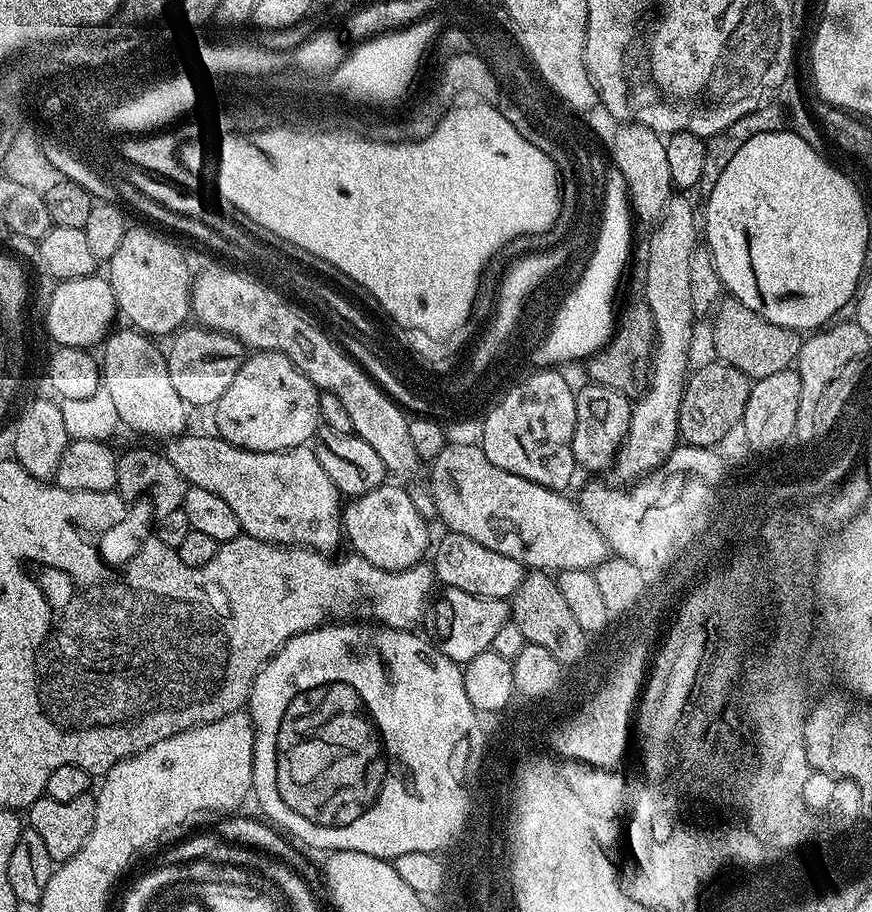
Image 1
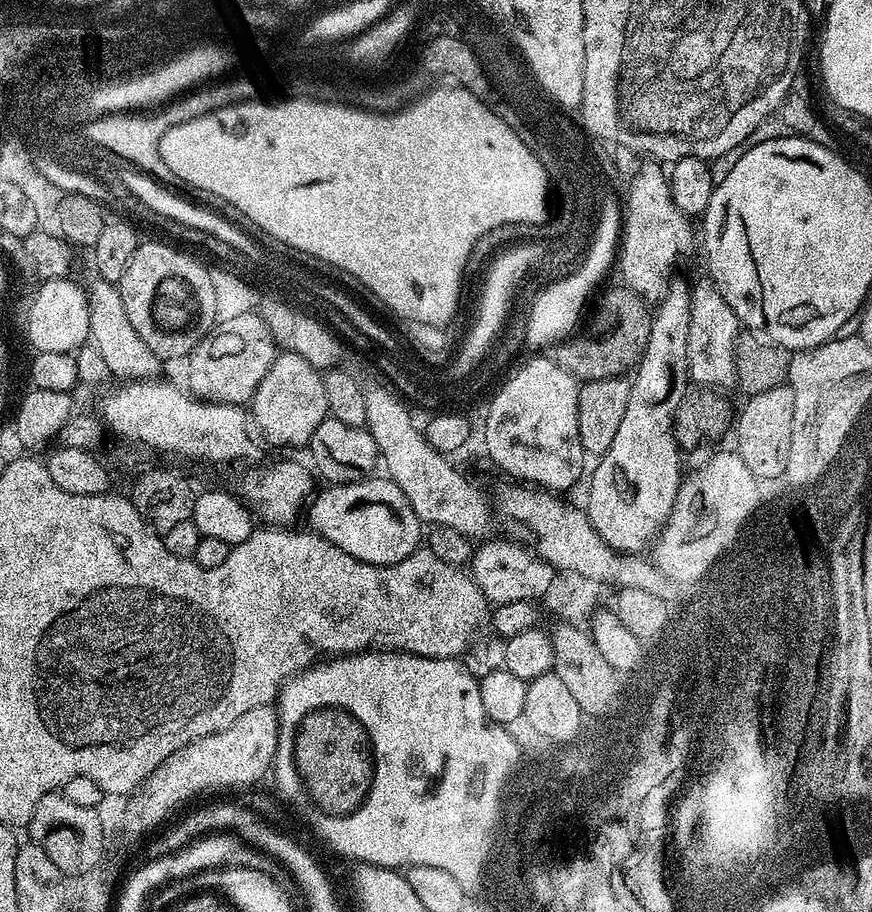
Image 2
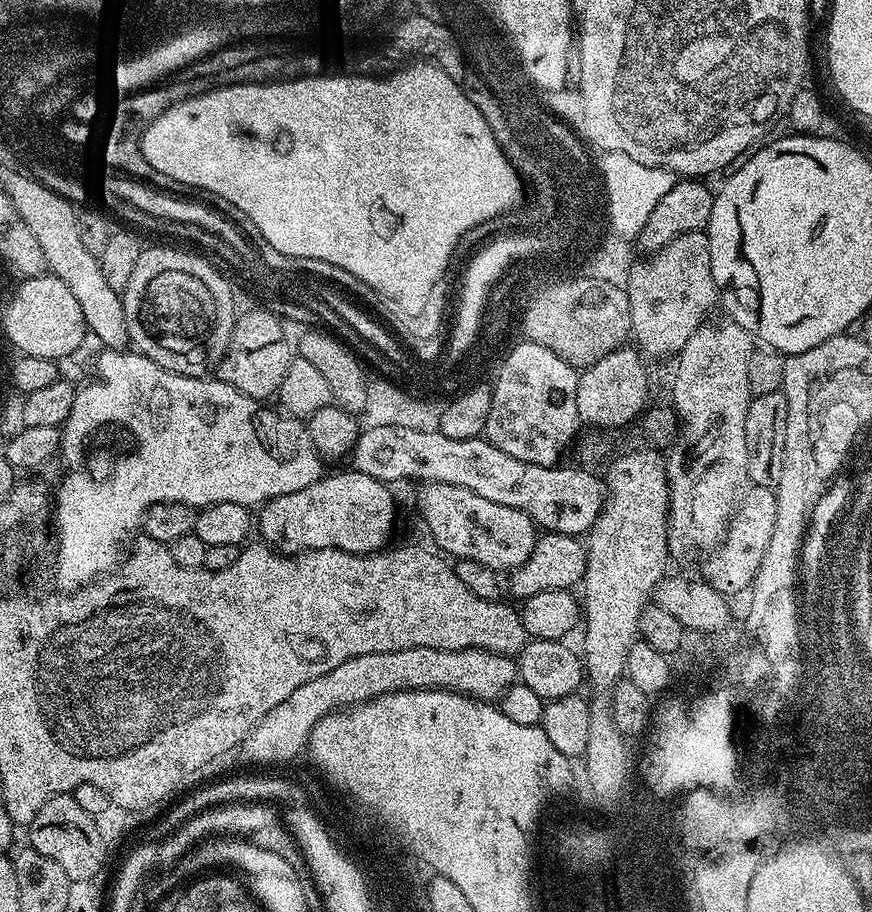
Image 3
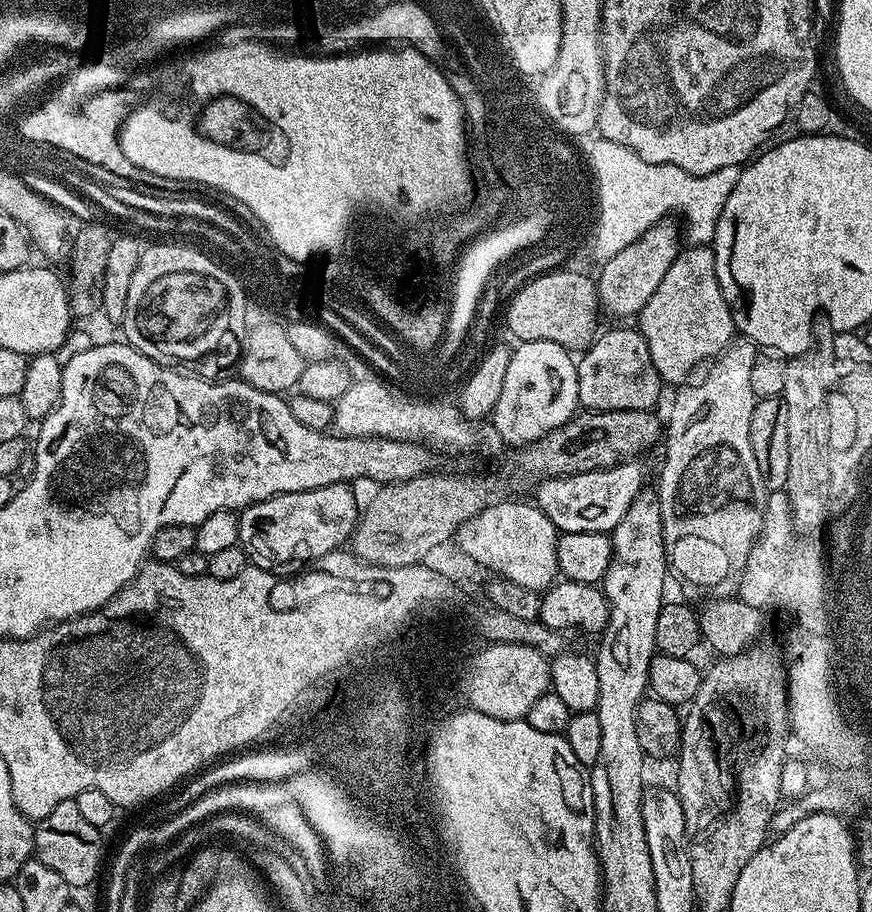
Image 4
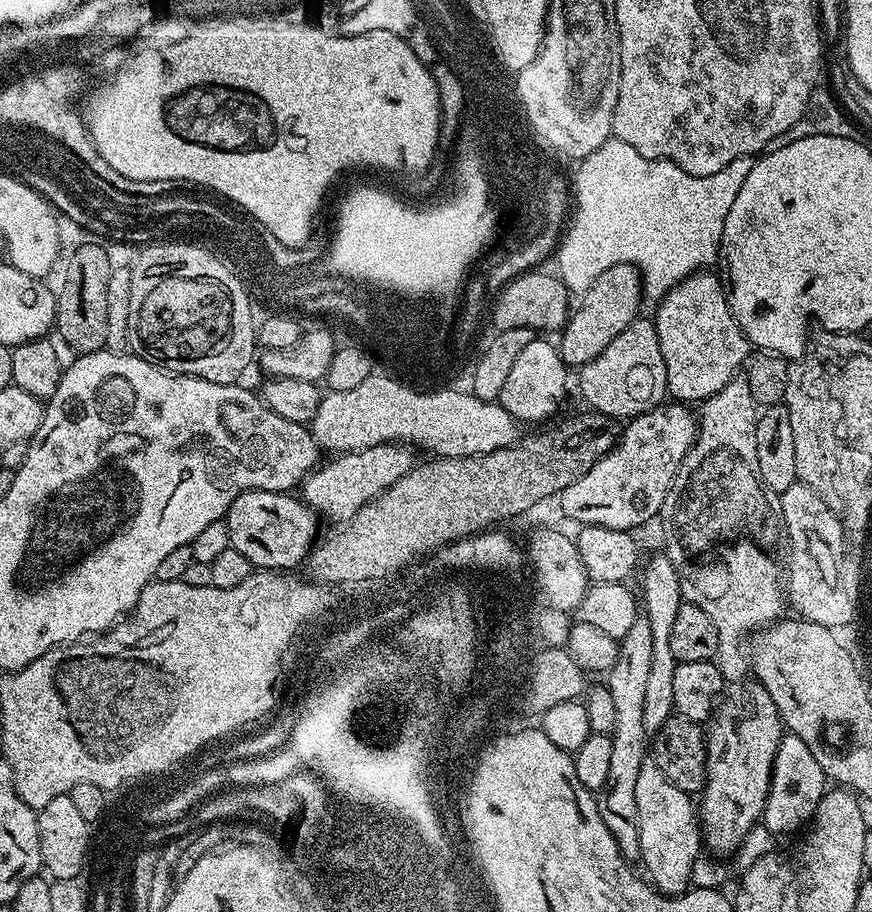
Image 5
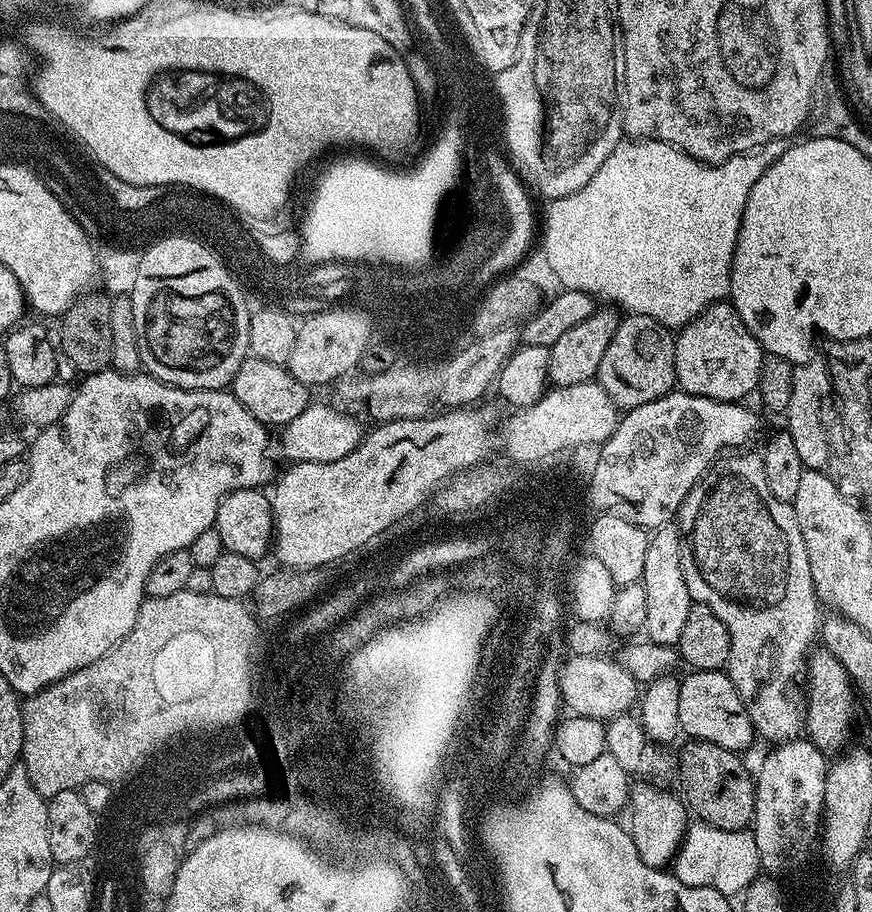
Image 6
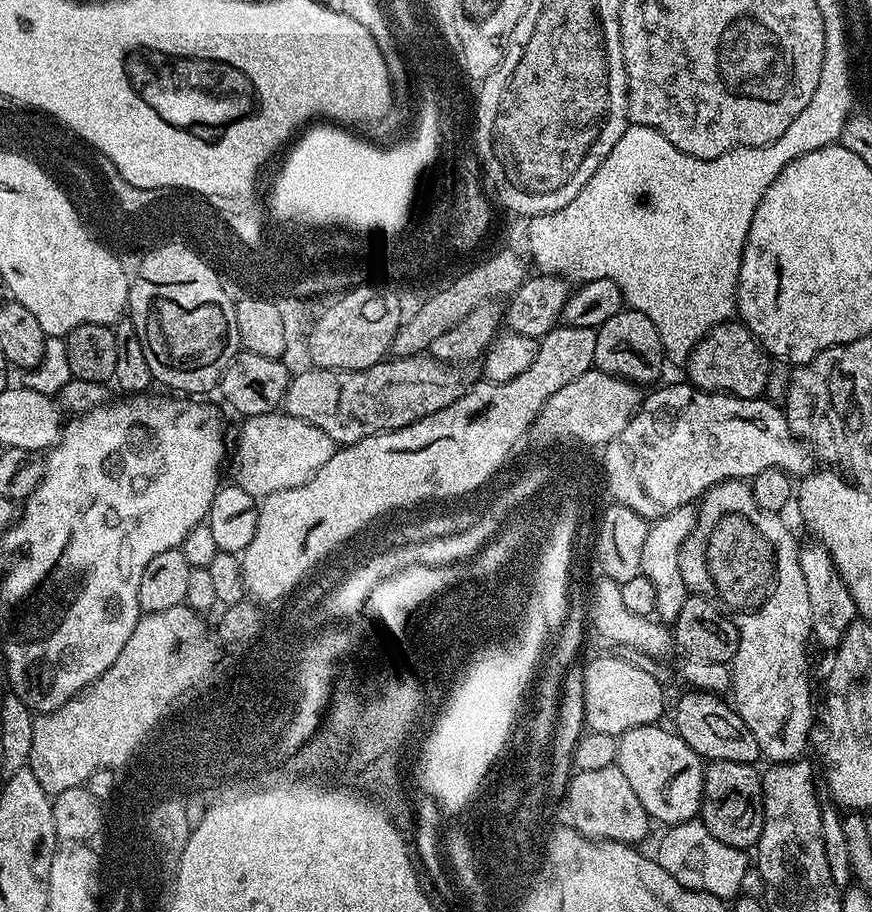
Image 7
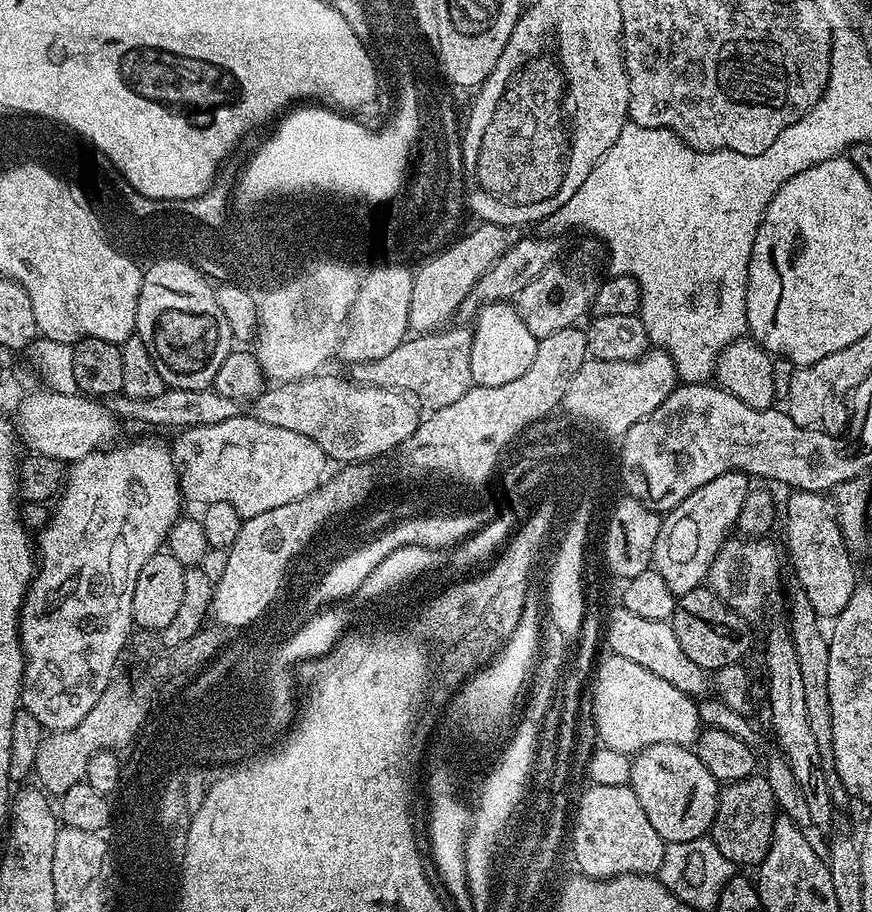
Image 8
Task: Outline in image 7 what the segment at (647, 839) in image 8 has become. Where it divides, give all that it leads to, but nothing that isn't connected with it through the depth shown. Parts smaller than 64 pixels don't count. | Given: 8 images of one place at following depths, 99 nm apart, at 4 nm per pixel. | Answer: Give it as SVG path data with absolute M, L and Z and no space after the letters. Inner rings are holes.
M615 763L600 770L573 771L567 786L566 807L573 813L573 824L591 840L613 840L636 846L648 836L649 814Z

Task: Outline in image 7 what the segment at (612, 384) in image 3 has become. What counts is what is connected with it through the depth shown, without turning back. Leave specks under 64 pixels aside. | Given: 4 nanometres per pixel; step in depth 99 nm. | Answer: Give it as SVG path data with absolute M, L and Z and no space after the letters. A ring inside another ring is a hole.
M623 310L614 314L609 321L596 329L596 341L594 342L595 367L601 372L611 376L623 376L625 380L631 380L637 385L655 385L660 371L666 365L662 338L658 338L658 330L654 330L654 322L646 318L646 314Z

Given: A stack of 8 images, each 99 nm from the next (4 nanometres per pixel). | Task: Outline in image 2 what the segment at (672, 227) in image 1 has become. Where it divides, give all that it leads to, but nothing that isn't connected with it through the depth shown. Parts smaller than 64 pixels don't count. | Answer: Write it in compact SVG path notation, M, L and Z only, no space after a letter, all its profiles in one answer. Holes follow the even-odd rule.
M676 278L669 283L668 293L664 299L655 305L654 315L648 326L648 341L630 380L630 398L626 402L626 414L622 414L622 423L614 433L614 442L610 442L610 450L606 450L606 454L595 461L596 469L593 470L592 481L588 484L586 511L590 522L594 530L598 530L600 537L615 552L621 554L643 553L656 540L658 533L668 521L680 488L682 449L676 443L676 431L672 428L672 420L676 416L678 406L690 391L686 341L690 334L691 297L689 281Z

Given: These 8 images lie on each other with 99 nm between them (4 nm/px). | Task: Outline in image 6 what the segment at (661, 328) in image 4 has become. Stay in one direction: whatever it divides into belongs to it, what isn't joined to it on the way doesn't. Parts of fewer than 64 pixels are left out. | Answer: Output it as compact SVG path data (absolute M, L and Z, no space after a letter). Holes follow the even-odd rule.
M731 302L711 304L706 311L699 312L689 324L675 333L672 349L679 391L725 402L743 401L743 396L752 396L757 391L759 368L766 353L754 338L754 334L750 334L750 330L744 325Z

